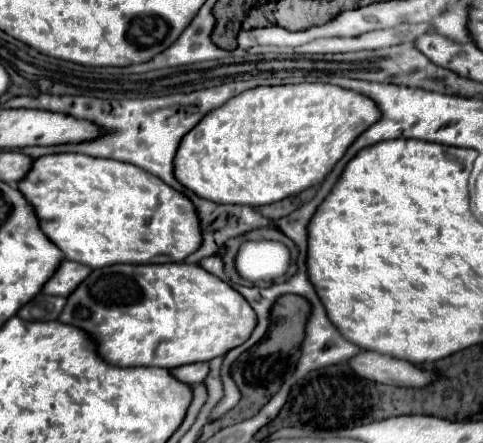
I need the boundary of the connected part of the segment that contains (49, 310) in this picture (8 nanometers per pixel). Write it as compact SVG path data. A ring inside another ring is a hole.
M37 294L31 302L27 302L17 314L25 320L57 320L65 306L67 298L61 296L47 296L47 294Z

